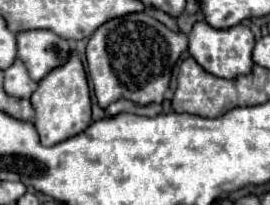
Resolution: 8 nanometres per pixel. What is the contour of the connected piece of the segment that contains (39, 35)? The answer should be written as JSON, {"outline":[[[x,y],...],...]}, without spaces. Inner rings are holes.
{"outline":[[[24,30],[16,34],[18,58],[28,68],[32,80],[40,80],[50,70],[66,62],[70,42],[50,30]]]}

